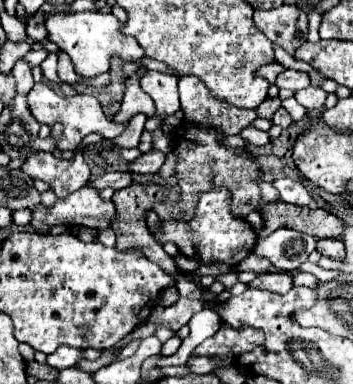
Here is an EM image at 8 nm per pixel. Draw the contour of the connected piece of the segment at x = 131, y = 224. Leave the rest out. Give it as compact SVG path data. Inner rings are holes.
M132 184L132 186L128 186L128 188L122 188L122 190L116 190L116 192L114 192L112 202L116 204L116 210L118 210L118 216L116 216L116 220L114 220L114 232L116 232L116 238L118 238L118 240L116 240L116 250L118 250L118 252L140 250L148 260L152 260L154 264L158 264L158 266L160 266L166 274L170 274L176 282L180 282L180 280L198 280L198 278L202 278L202 276L206 275L218 277L226 272L237 271L236 267L224 266L224 264L200 264L190 276L178 272L178 268L176 268L176 264L174 264L174 258L168 256L158 242L152 242L152 234L150 234L150 230L148 230L148 226L146 226L146 218L144 218L144 212L150 210L150 208L154 206L154 202L162 198L162 192L164 192L164 186L156 186L156 184L146 184L146 186L144 186L144 184Z

